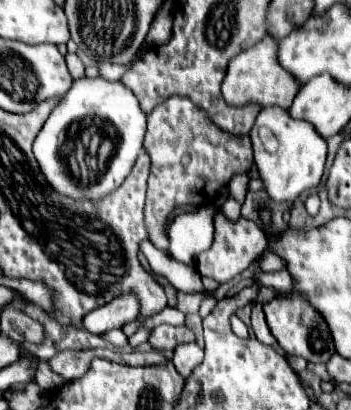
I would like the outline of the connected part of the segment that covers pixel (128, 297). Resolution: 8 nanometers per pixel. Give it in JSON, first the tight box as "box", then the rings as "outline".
{"box":[84,292,140,334],"outline":[[[134,292],[120,294],[116,300],[92,310],[84,316],[84,328],[92,334],[102,334],[110,328],[120,328],[126,322],[132,322],[140,312],[140,300]]]}

